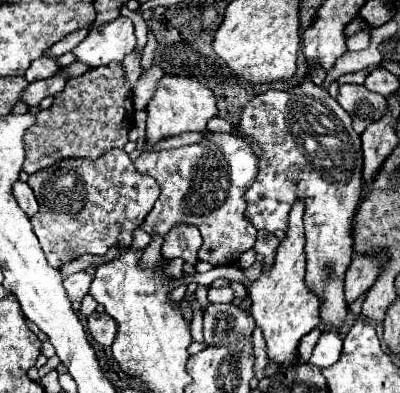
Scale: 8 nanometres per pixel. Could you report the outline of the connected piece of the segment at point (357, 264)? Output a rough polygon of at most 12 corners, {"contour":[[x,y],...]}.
{"contour":[[355,256],[345,274],[347,304],[365,294],[379,260]]}

